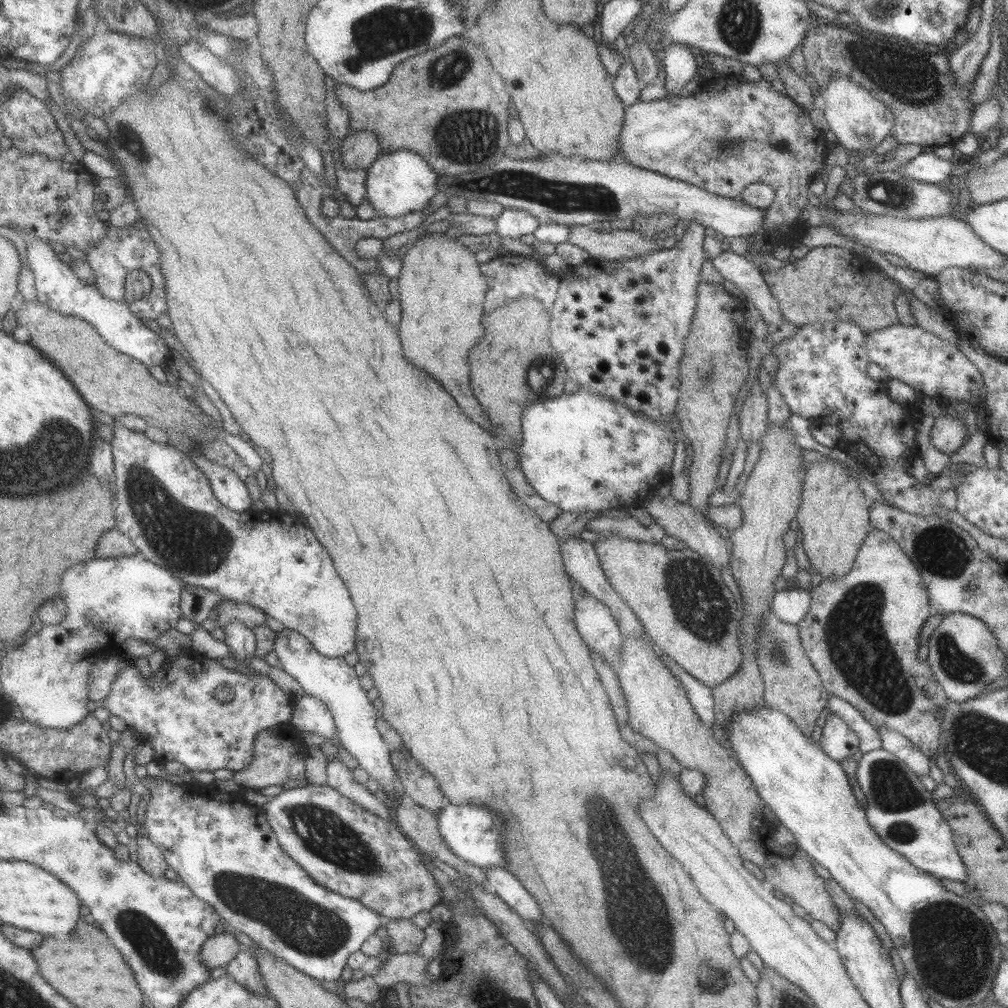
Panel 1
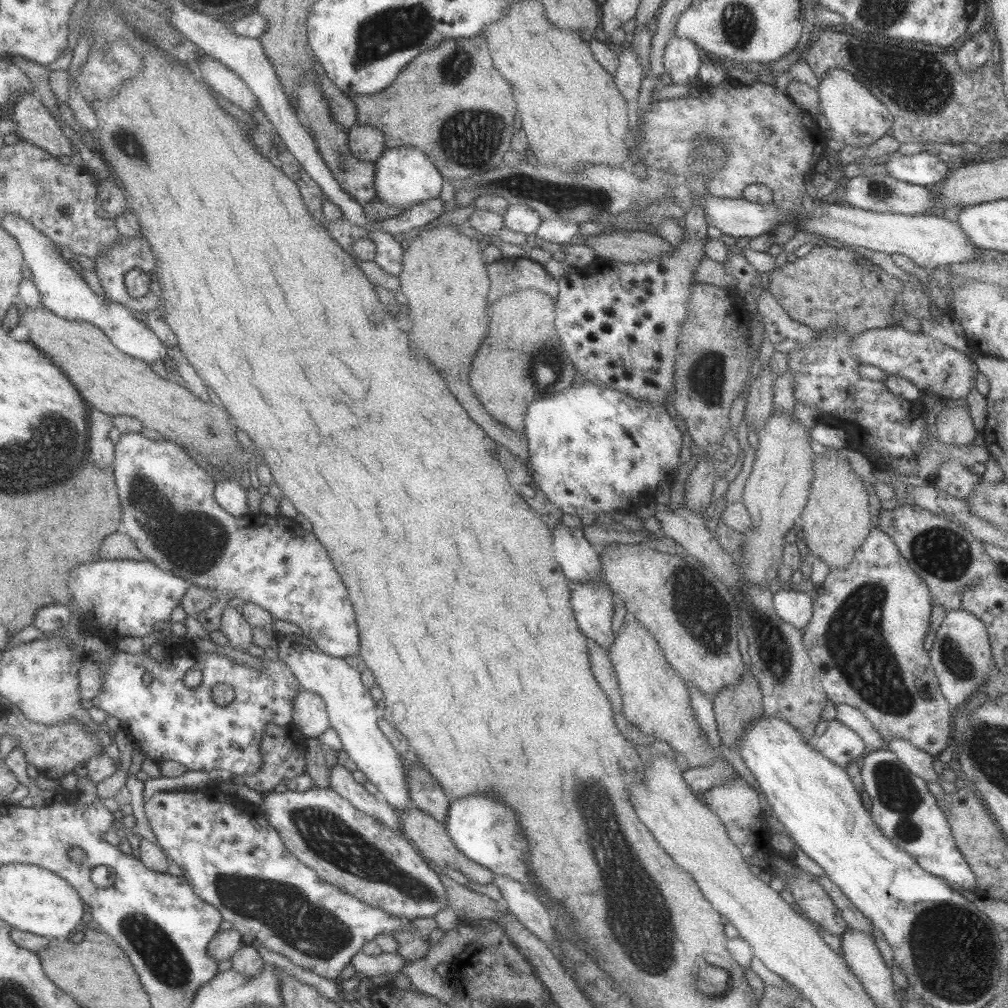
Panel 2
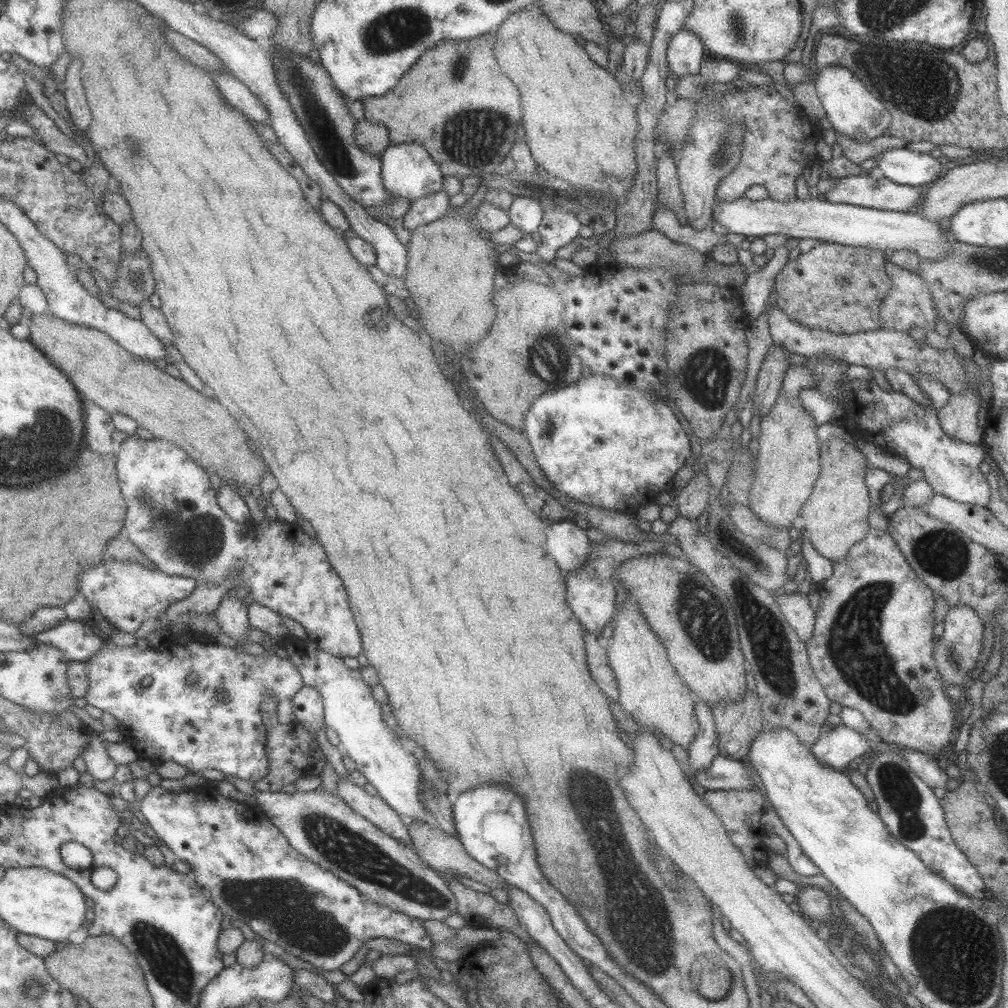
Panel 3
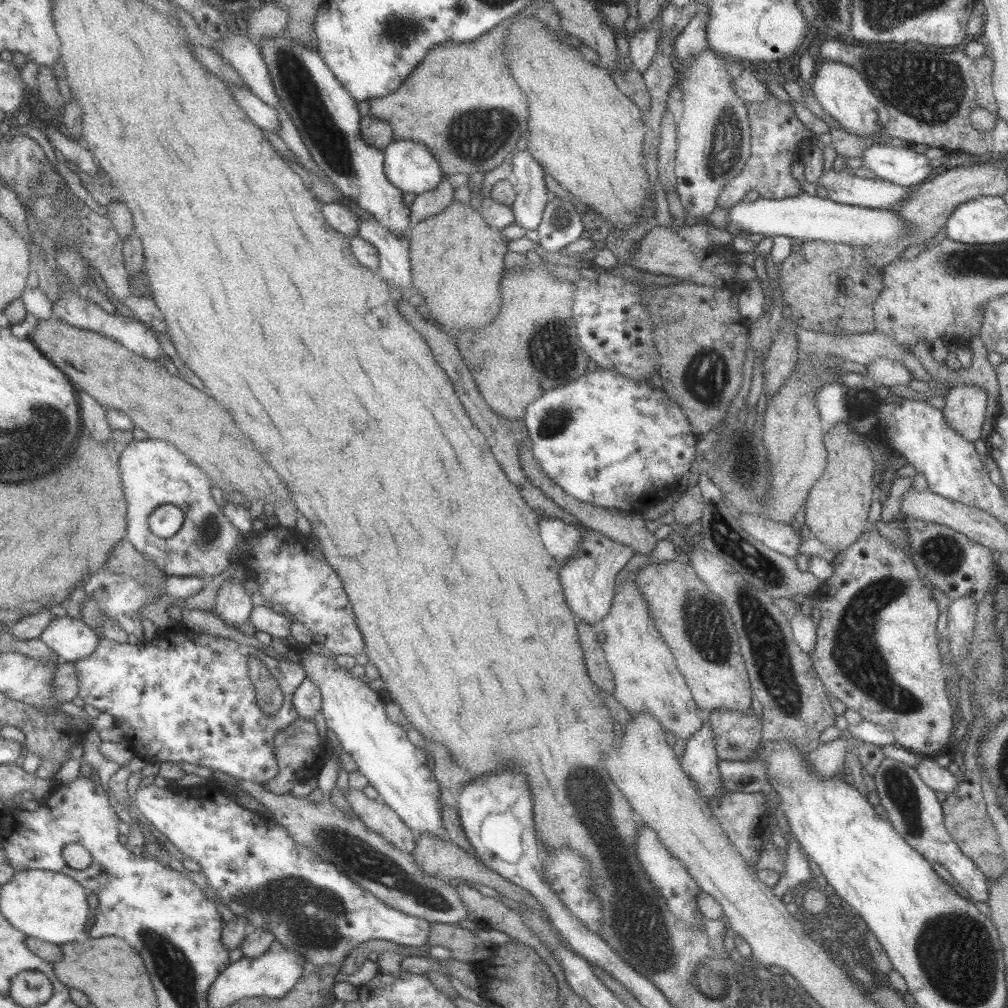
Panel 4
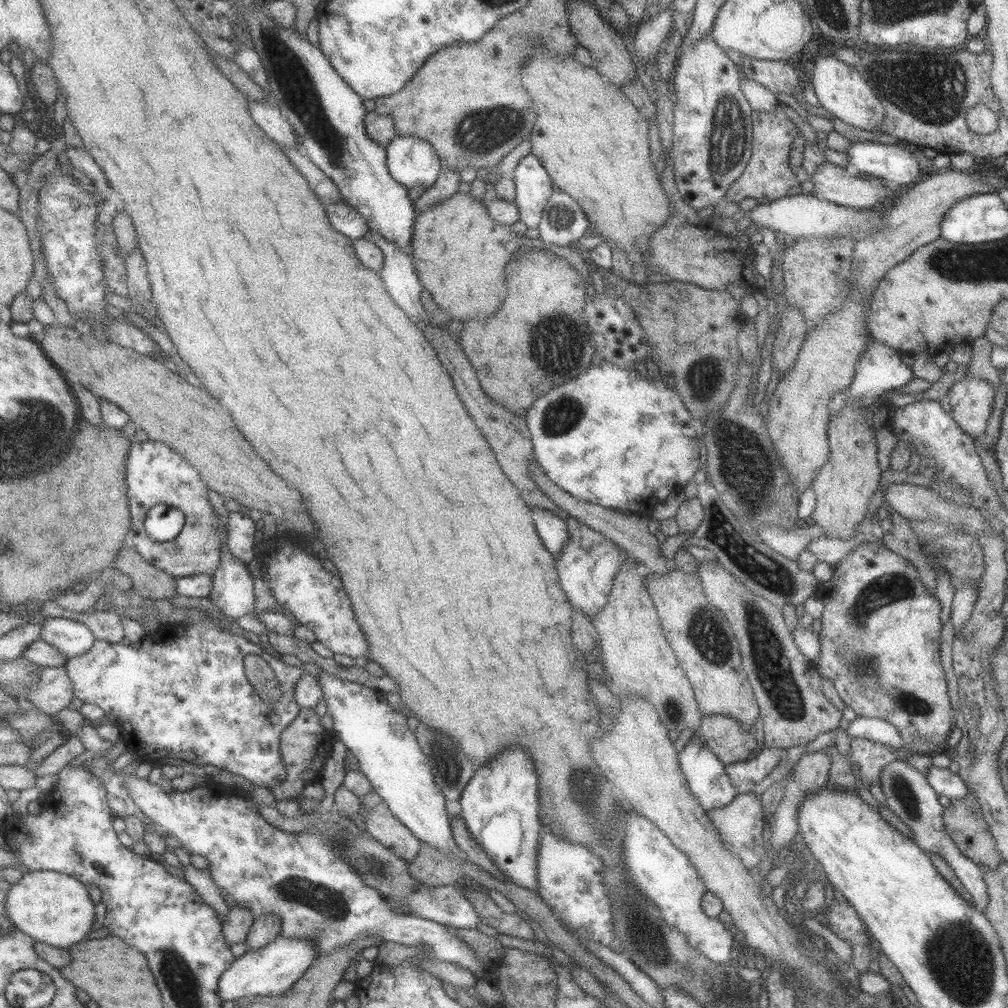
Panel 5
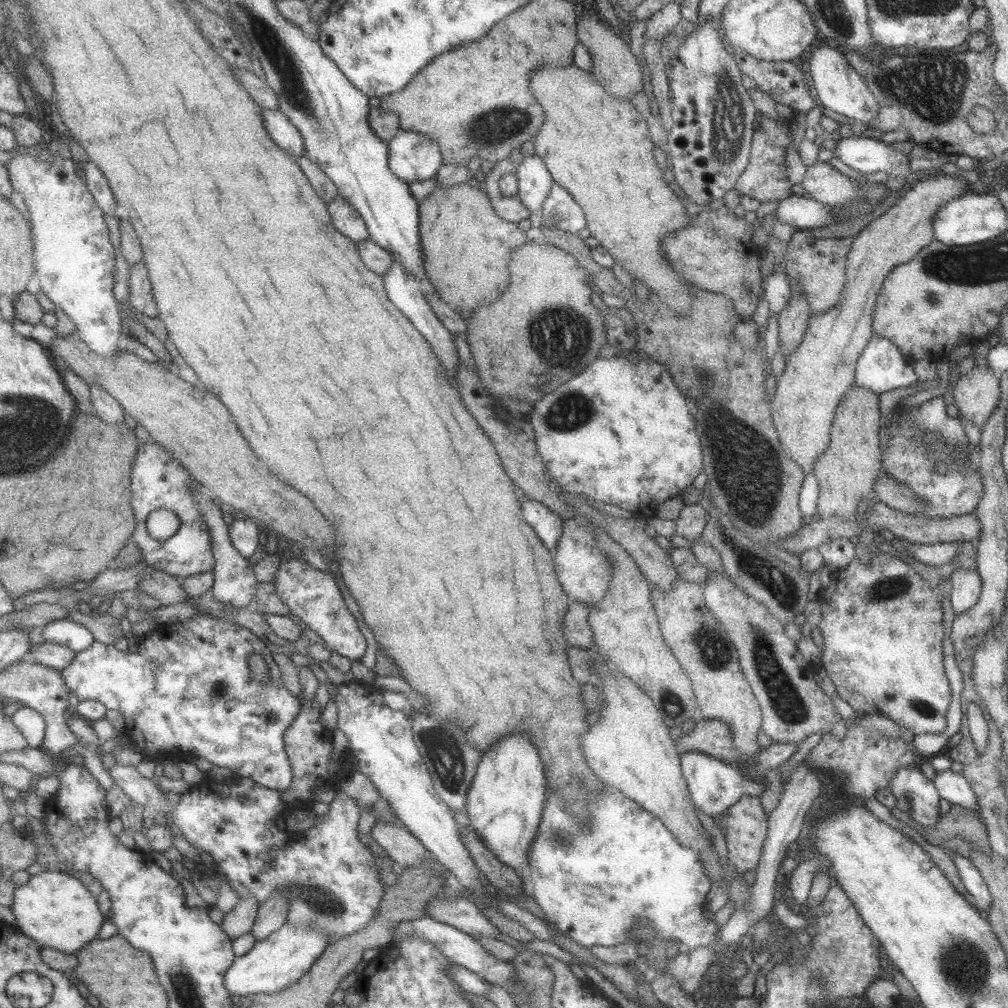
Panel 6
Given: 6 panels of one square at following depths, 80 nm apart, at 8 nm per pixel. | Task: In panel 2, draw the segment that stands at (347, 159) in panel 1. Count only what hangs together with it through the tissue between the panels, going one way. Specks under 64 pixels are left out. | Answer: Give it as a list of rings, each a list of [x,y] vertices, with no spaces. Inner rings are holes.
[[[355,124],[348,129],[347,147],[357,160],[375,163],[385,150],[385,138],[376,128]]]

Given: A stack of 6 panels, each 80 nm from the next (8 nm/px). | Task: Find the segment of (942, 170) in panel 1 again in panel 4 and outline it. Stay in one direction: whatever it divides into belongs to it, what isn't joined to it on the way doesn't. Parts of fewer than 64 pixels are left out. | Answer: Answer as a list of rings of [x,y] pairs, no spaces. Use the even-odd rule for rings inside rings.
[[[871,145],[859,159],[877,178],[905,188],[919,186],[933,172],[924,154],[899,146]]]

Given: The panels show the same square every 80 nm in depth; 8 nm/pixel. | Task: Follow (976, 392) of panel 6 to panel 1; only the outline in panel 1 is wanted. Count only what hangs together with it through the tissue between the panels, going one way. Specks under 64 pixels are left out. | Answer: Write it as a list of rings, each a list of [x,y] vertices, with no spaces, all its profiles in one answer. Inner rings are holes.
[[[944,412],[930,428],[930,444],[943,454],[950,455],[965,441],[966,426],[954,414]]]

